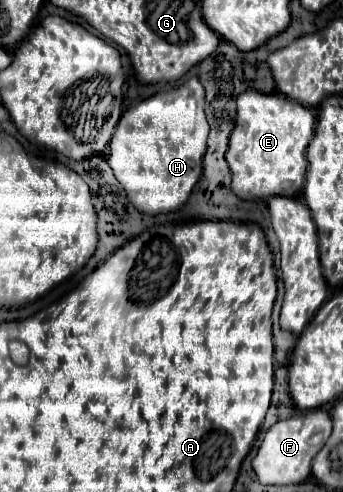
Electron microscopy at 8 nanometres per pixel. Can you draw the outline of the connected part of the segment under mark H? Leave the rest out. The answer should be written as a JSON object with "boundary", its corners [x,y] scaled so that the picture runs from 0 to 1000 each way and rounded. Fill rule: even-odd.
{"boundary":[[[554,159],[531,175],[426,199],[362,228],[356,248],[344,248],[344,272],[321,289],[315,333],[408,431],[437,439],[513,431],[542,415],[566,374],[589,358],[606,268],[595,175],[577,159]]]}

